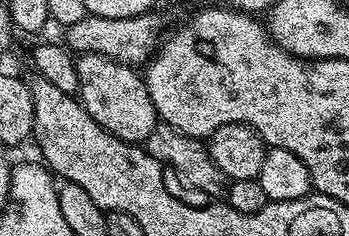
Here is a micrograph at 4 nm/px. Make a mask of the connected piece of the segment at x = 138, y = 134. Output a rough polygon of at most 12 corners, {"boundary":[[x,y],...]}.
{"boundary":[[101,54],[76,58],[77,95],[126,143],[159,122],[146,80]]}

